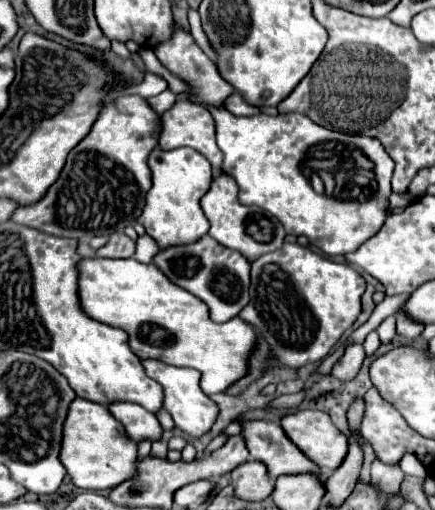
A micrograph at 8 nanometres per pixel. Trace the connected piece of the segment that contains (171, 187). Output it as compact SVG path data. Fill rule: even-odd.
M155 147L147 163L151 169L153 185L147 191L145 209L137 221L145 227L147 235L151 235L157 241L159 249L181 243L195 243L209 231L209 221L199 205L199 199L211 187L209 161L189 147L181 147L175 151L161 151L159 147Z

